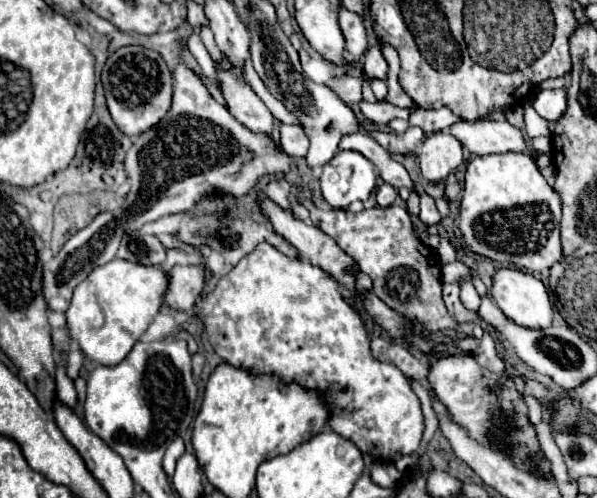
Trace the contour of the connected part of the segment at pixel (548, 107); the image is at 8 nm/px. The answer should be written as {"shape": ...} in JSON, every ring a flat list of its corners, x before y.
{"shape":[[545,89,545,91,539,91,535,101,533,101,533,109,543,119,547,119,549,123,557,121,565,113,565,109,567,109,567,93,565,93,565,89]]}

